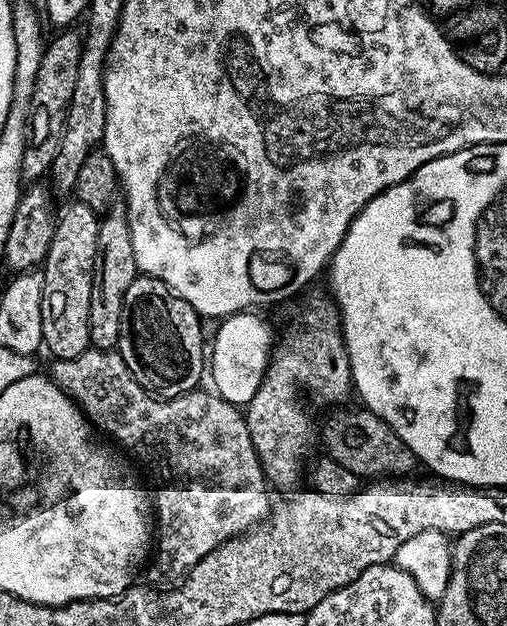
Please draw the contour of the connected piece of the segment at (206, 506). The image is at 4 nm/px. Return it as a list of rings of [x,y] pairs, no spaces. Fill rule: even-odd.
[[[92,346],[77,358],[55,360],[52,365],[49,376],[56,386],[83,409],[84,416],[98,431],[100,428],[108,432],[120,449],[128,448],[151,475],[156,488],[155,496],[153,492],[153,512],[157,517],[159,568],[165,575],[182,577],[214,548],[267,519],[267,477],[263,475],[263,467],[253,450],[246,415],[236,405],[211,390],[196,390],[166,398],[154,396],[143,389],[137,378],[133,378],[118,350]]]

